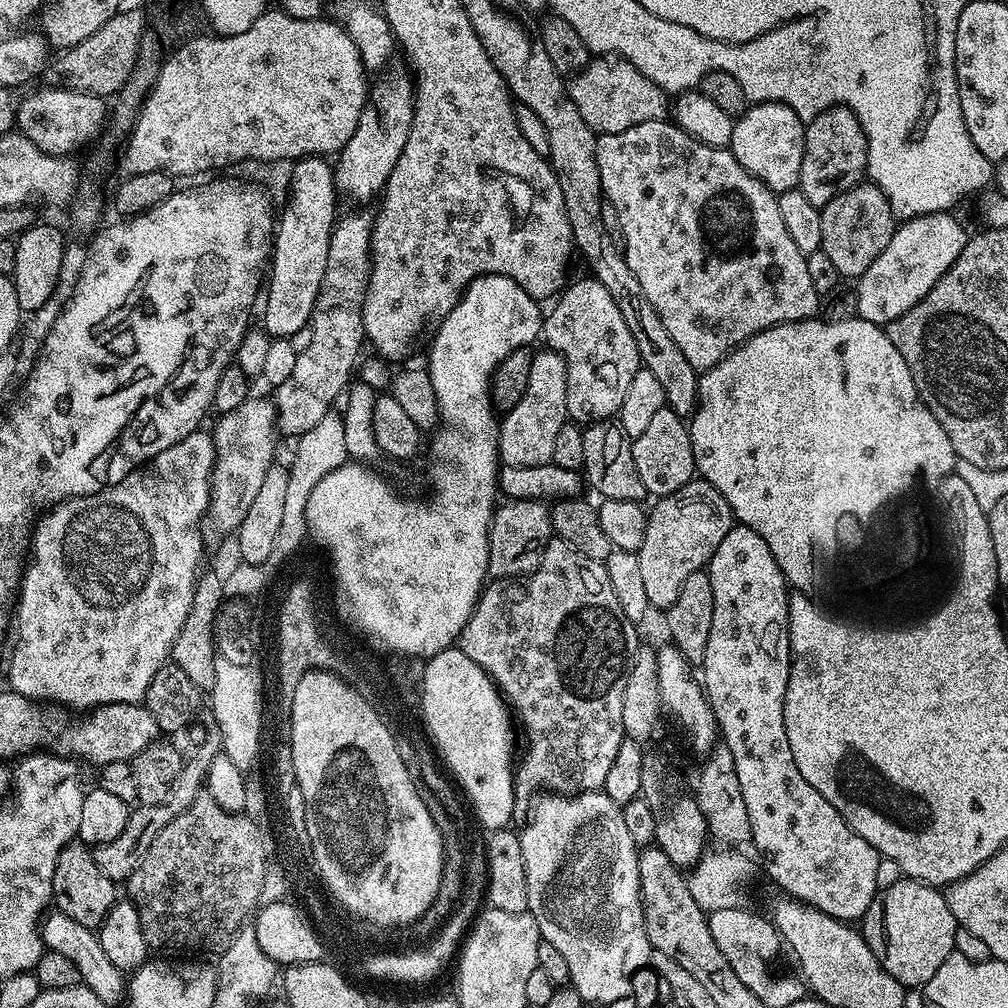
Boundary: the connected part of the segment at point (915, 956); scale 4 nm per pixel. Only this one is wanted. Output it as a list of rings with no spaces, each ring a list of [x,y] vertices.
[[[901,878],[894,882],[894,886],[879,889],[862,917],[863,924],[862,935],[874,958],[878,958],[886,974],[890,974],[908,990],[923,989],[924,984],[930,982],[930,978],[934,978],[938,966],[942,966],[942,962],[946,962],[946,958],[952,955],[956,946],[958,925],[954,914],[950,914],[947,895],[939,887],[924,884],[921,880]]]

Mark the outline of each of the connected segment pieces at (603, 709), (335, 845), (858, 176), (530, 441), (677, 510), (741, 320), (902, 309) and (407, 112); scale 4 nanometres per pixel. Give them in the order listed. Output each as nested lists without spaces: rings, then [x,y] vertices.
[[[555,538],[548,541],[546,550],[542,554],[542,562],[533,570],[532,575],[527,578],[508,578],[503,582],[492,582],[487,585],[481,591],[479,600],[476,601],[476,609],[472,611],[472,616],[466,622],[466,626],[460,631],[460,639],[458,641],[458,647],[462,654],[466,654],[466,658],[470,658],[470,662],[474,662],[478,666],[482,666],[482,670],[486,670],[486,674],[490,679],[496,683],[496,687],[500,689],[500,695],[504,697],[509,709],[514,713],[515,719],[524,727],[524,736],[528,739],[528,753],[524,756],[524,765],[519,765],[518,776],[519,779],[515,781],[516,785],[516,812],[522,814],[522,812],[527,813],[530,808],[530,800],[528,804],[528,795],[535,790],[536,787],[544,788],[540,790],[547,790],[552,794],[575,794],[577,792],[595,792],[597,790],[603,789],[604,783],[606,782],[606,773],[610,770],[611,763],[614,762],[614,757],[618,754],[618,746],[621,741],[626,737],[624,734],[624,727],[622,726],[622,690],[624,689],[624,671],[628,668],[628,659],[632,656],[632,649],[636,647],[638,643],[638,637],[636,637],[636,630],[638,630],[637,625],[632,623],[624,616],[622,607],[618,604],[618,599],[616,594],[614,594],[614,589],[610,582],[610,577],[607,571],[604,569],[603,563],[594,558],[586,558],[586,554],[578,554],[578,550],[574,550],[574,546],[570,546],[566,542],[557,540]]]
[[[315,670],[305,674],[298,682],[294,691],[293,709],[288,715],[291,718],[291,739],[293,744],[294,771],[297,774],[298,786],[302,786],[302,802],[306,802],[306,830],[312,847],[312,863],[318,873],[321,885],[348,911],[349,917],[359,921],[368,921],[370,924],[380,924],[382,927],[394,927],[403,924],[415,924],[420,916],[424,915],[428,908],[437,903],[440,895],[439,884],[443,874],[444,850],[442,834],[438,826],[430,816],[423,798],[416,789],[413,774],[399,754],[397,737],[384,724],[379,711],[372,708],[366,700],[351,684],[342,677],[329,670]]]
[[[835,106],[822,110],[804,126],[804,153],[799,190],[822,209],[838,194],[861,183],[868,167],[868,140],[858,118],[849,108]]]
[[[537,351],[530,362],[530,380],[526,392],[513,408],[503,413],[500,425],[500,458],[510,466],[542,466],[551,464],[558,430],[569,423],[566,402],[566,362],[559,352]]]
[[[694,478],[682,490],[659,497],[647,513],[645,538],[636,552],[642,570],[646,598],[653,609],[666,610],[678,598],[678,590],[690,574],[707,569],[714,550],[734,526],[726,498],[710,482]]]
[[[662,119],[642,122],[638,126],[630,126],[630,130],[622,130],[618,134],[597,135],[596,161],[598,162],[598,174],[602,182],[602,190],[604,191],[604,199],[607,207],[614,209],[616,212],[616,223],[618,225],[619,235],[624,235],[624,240],[622,239],[622,251],[626,262],[630,266],[630,270],[634,270],[634,278],[638,278],[638,282],[642,285],[642,291],[646,293],[646,298],[650,301],[650,306],[654,306],[654,310],[658,310],[658,318],[662,318],[662,326],[666,326],[666,331],[670,333],[670,338],[674,338],[674,343],[678,345],[678,350],[682,350],[682,354],[686,354],[686,362],[690,362],[690,366],[694,366],[697,373],[705,372],[707,368],[712,368],[718,362],[722,362],[722,358],[728,355],[729,352],[733,352],[737,346],[746,343],[751,336],[758,334],[762,330],[766,330],[770,326],[778,326],[786,322],[794,322],[795,320],[811,320],[819,313],[822,298],[816,293],[814,285],[810,282],[810,274],[806,270],[806,253],[798,250],[798,246],[794,246],[794,242],[786,230],[786,225],[782,223],[782,214],[778,211],[778,202],[776,201],[777,193],[771,192],[758,177],[747,172],[738,162],[738,158],[734,158],[731,150],[703,144],[702,141],[695,140],[693,136],[682,131],[675,122]]]
[[[947,211],[915,216],[914,219],[905,220],[897,227],[886,250],[882,250],[882,254],[878,254],[878,258],[874,258],[874,262],[870,262],[870,270],[866,270],[855,281],[856,316],[859,319],[887,326],[892,320],[906,314],[906,310],[910,310],[910,306],[922,302],[922,298],[926,298],[926,294],[930,294],[930,290],[938,282],[938,278],[942,278],[942,274],[946,274],[946,270],[952,268],[958,254],[962,254],[962,250],[968,245],[970,239],[970,232],[967,232],[952,215],[951,211]]]
[[[396,68],[385,80],[371,85],[358,126],[334,160],[336,186],[343,195],[345,192],[356,200],[368,200],[375,192],[376,195],[383,193],[384,184],[402,154],[402,146],[406,146],[406,138],[410,138],[410,126],[416,113],[414,80],[405,72]]]

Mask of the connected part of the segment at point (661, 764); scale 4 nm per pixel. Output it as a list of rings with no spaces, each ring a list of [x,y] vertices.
[[[651,750],[645,751],[642,758],[640,791],[653,811],[655,843],[668,855],[670,862],[677,864],[681,870],[687,869],[701,855],[705,847],[704,840],[709,839],[706,818],[702,818],[702,810],[696,805],[695,795],[689,789],[688,792],[684,789],[679,770],[662,753]]]

